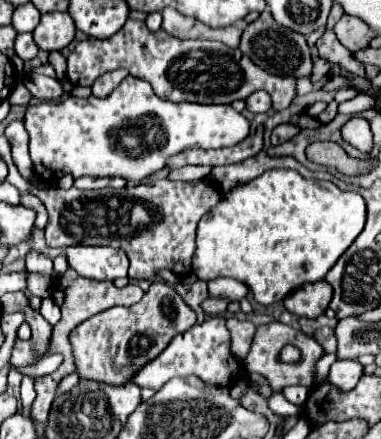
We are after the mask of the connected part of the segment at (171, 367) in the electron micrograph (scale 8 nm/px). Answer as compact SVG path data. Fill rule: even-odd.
M214 316L202 324L194 324L188 332L182 332L172 338L164 352L160 352L154 360L150 360L146 366L142 366L142 370L132 376L132 382L140 388L158 390L174 376L198 376L208 386L228 388L242 374L242 370L244 364L236 360L230 350L230 332L226 328L226 318Z

